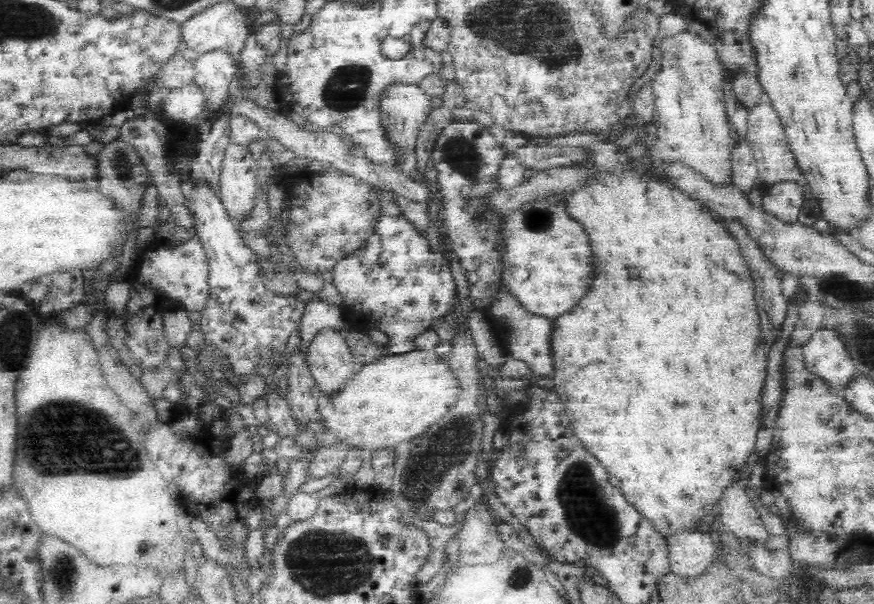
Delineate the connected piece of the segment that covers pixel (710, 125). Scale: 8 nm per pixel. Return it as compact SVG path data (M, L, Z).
M686 29L659 39L656 45L656 63L649 74L656 110L650 140L655 149L650 149L649 154L655 154L665 162L685 162L714 184L732 182L730 152L733 138L722 90L726 68L716 46Z

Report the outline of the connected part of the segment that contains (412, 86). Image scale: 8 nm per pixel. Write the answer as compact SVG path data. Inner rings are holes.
M394 80L394 82L388 82L380 90L378 104L383 117L383 125L388 129L391 141L397 142L397 146L401 146L403 152L406 152L406 156L411 157L411 159L414 153L416 134L418 134L433 102L433 99L424 92L419 82Z

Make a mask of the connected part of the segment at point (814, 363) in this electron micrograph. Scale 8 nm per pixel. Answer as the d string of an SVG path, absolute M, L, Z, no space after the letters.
M820 329L801 348L806 371L843 392L857 376L852 357L834 331Z

